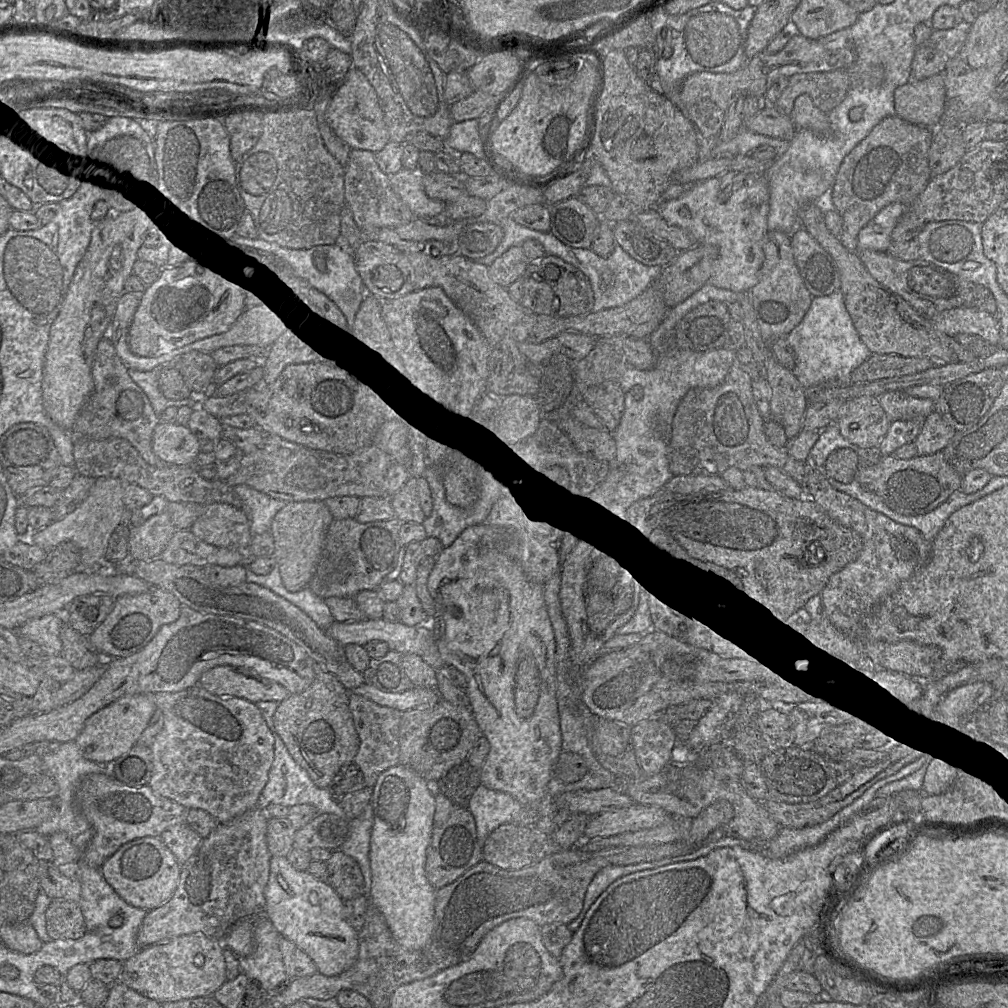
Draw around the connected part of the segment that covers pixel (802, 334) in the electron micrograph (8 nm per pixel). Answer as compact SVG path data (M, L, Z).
M840 288L827 296L812 297L809 309L786 341L795 356L792 373L806 390L849 386L851 373L872 355L853 325Z

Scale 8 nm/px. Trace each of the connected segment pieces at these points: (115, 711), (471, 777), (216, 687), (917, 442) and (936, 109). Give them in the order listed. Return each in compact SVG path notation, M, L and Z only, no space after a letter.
M153 695L123 696L88 718L83 729L75 739L83 756L96 763L111 764L128 752L136 744L157 710Z
M465 761L452 768L438 782L439 793L453 803L468 808L473 794L481 784L481 772Z
M229 665L204 672L198 684L216 696L244 698L254 704L259 701L281 702L290 696L290 692L278 682L254 670Z
M931 412L922 421L921 432L912 442L917 449L917 456L941 452L954 434L954 429L937 412Z
M943 73L922 80L911 79L894 93L896 115L910 123L935 128L946 102Z

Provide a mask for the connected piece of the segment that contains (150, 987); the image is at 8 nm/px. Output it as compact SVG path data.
M201 933L146 946L123 962L118 981L160 1004L213 996L226 982L224 944Z

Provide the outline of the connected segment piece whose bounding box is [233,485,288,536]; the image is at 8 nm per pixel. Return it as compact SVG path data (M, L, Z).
M238 485L233 489L241 500L241 509L248 517L253 536L270 532L275 515L288 503L247 485Z

